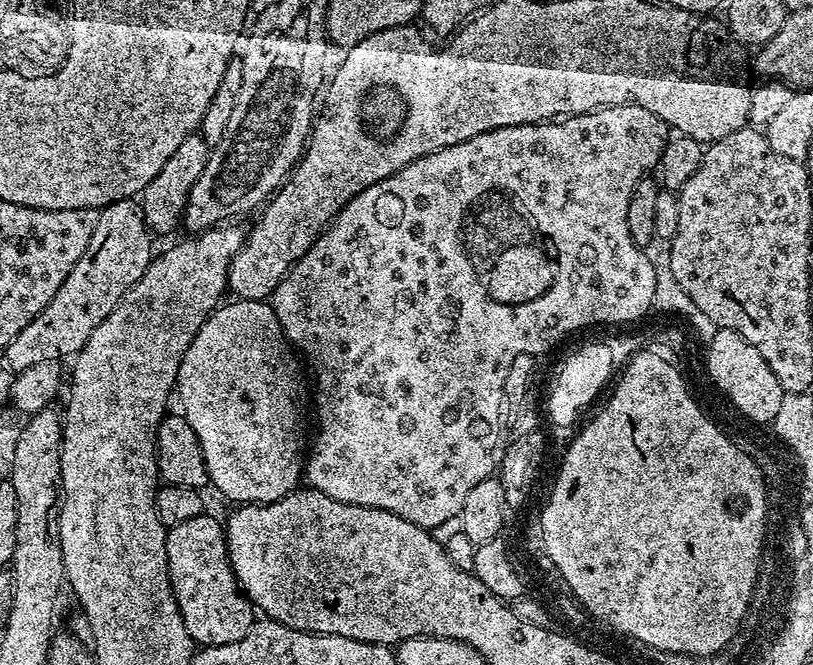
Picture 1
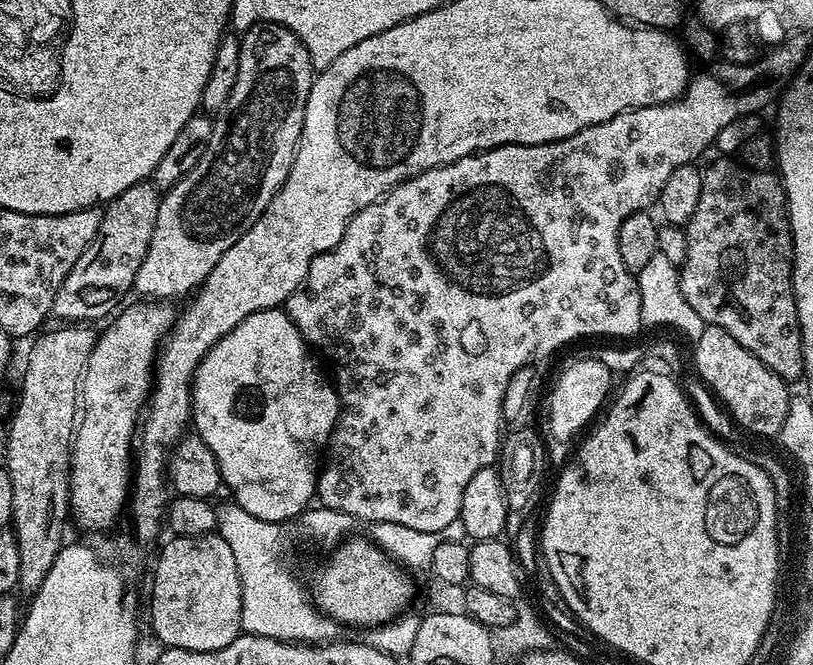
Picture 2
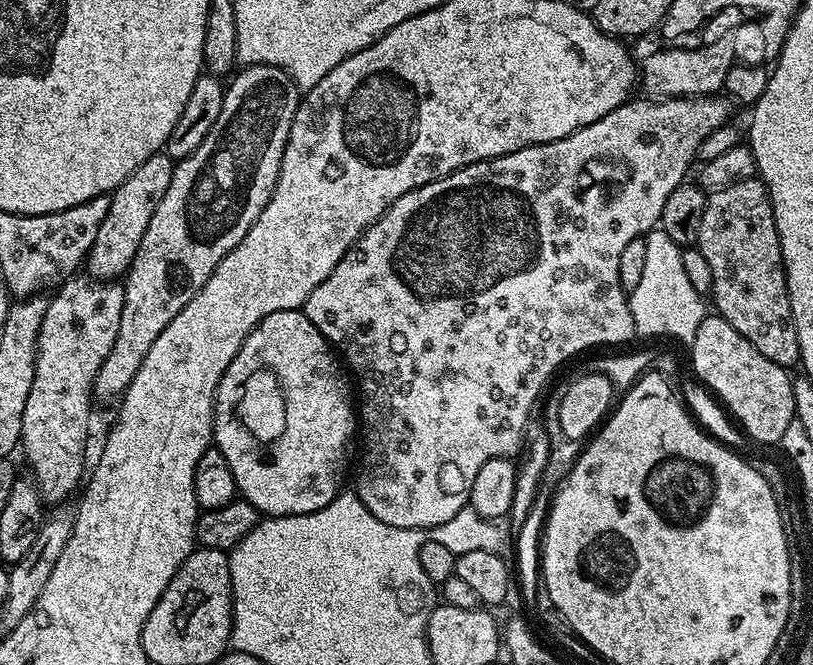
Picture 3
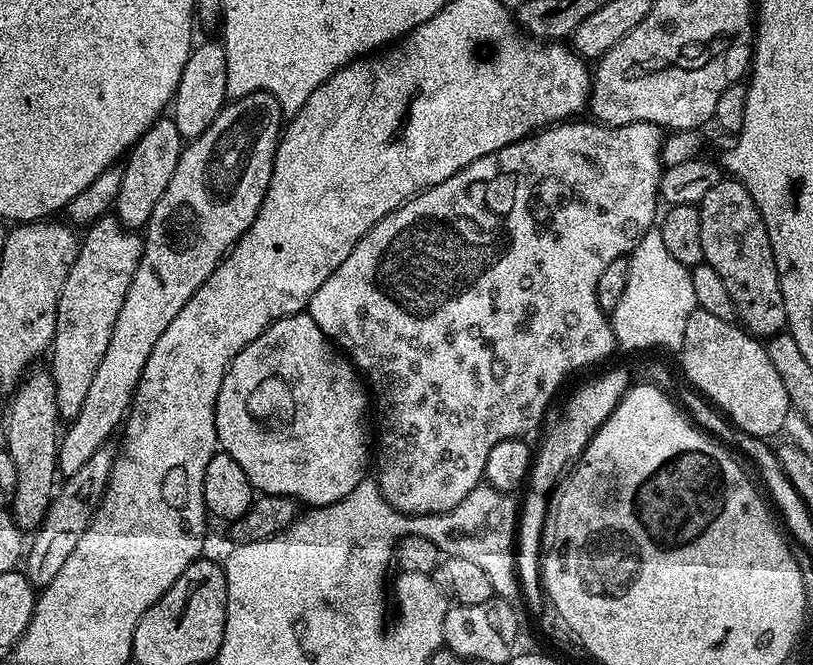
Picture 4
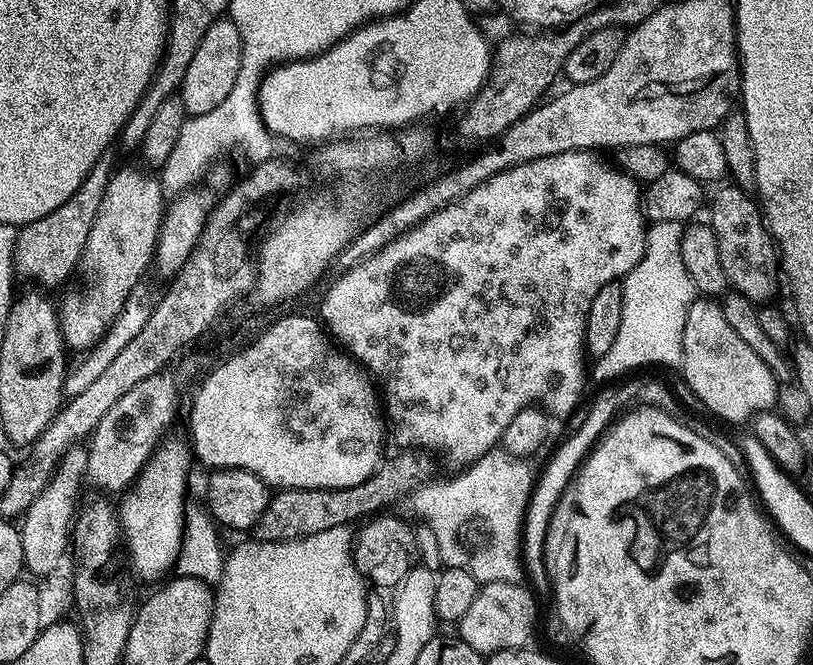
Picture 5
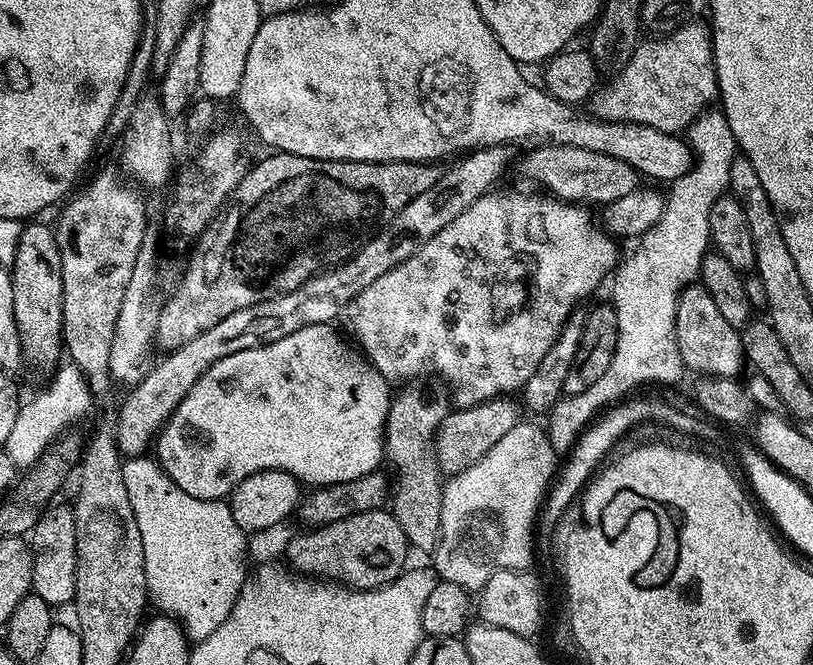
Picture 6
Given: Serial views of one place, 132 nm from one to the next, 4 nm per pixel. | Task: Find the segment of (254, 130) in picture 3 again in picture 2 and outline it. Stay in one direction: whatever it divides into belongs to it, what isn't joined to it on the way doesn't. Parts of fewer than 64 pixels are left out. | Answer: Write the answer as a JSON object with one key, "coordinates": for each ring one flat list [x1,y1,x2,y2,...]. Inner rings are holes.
{"coordinates":[[256,24,239,37,239,42,238,82,234,82,234,90,230,90,230,98,226,102,223,112,215,117,210,142,206,146,204,156,198,158,198,166,194,166,194,170,186,173,174,187,167,189,160,197,158,214,154,222,154,234,150,238,150,250,146,250,146,258,142,258,142,266,138,266,134,285,135,291,137,293,140,291,144,295,141,297,147,298,149,301,172,302,175,301,175,296,185,295,184,297,187,297,189,294,195,293,210,274,210,270,214,270,214,266,218,266,218,258,222,258,222,254,226,254,226,250,230,250,230,246,234,246,234,242,238,242,238,238,242,238,242,234,246,234,246,230,250,230,250,226,254,226,254,222,258,222,258,218,264,213,268,203,276,197,276,191,286,182,286,178,290,174,290,166,296,157,296,147,300,141,302,126,306,118,306,98,310,98,314,79,310,54,303,42,289,28,281,24]]}

